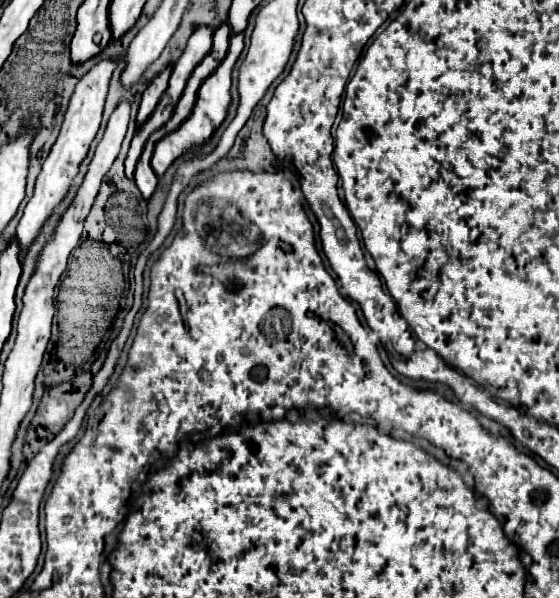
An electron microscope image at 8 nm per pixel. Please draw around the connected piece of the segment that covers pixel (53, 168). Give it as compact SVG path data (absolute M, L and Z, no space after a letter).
M100 61L76 85L76 91L74 91L74 95L68 103L68 111L66 111L60 135L58 135L56 143L52 145L52 151L50 151L48 159L42 165L42 171L36 179L34 197L28 201L28 205L24 209L24 215L20 219L18 231L16 231L16 239L18 239L18 247L20 247L18 259L20 259L22 265L24 265L28 249L32 247L36 237L40 235L46 221L52 217L52 211L66 199L74 177L80 171L80 163L84 161L92 141L96 139L96 133L98 133L100 121L102 121L102 109L104 109L104 99L106 99L106 93L108 93L108 81L112 77L112 71L114 71L114 61Z

